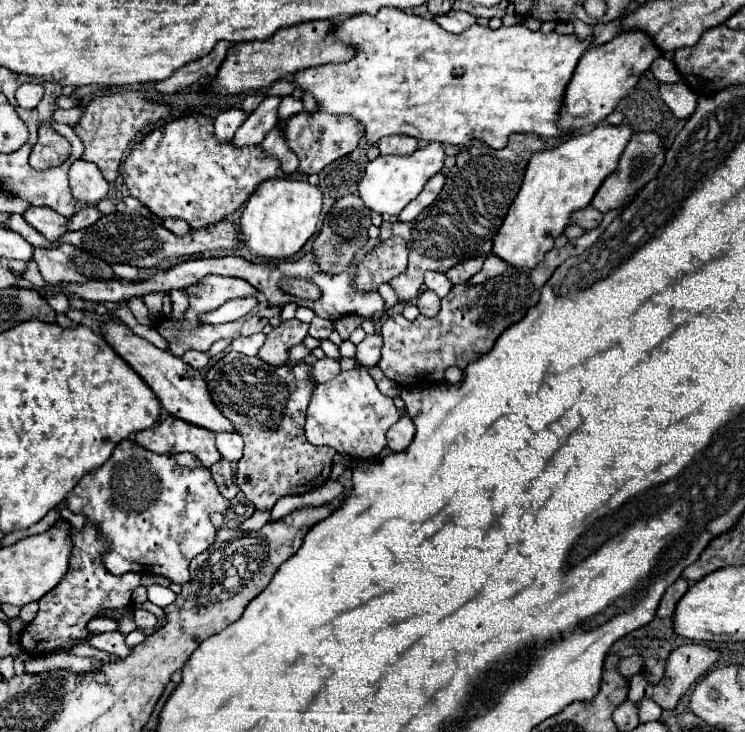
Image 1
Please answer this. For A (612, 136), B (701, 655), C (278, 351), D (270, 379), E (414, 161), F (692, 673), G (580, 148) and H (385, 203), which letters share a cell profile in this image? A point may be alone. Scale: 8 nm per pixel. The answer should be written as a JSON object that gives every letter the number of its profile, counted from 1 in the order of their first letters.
{"A":1,"B":2,"C":3,"D":4,"E":5,"F":2,"G":1,"H":5}

